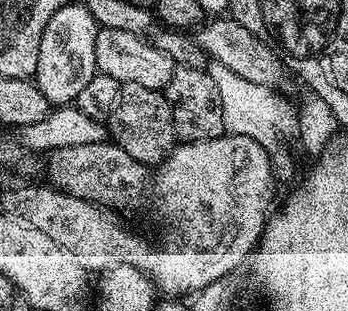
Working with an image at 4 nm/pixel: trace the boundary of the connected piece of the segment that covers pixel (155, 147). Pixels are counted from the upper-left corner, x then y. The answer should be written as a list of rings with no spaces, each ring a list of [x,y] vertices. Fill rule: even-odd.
[[[122,84],[113,107],[111,123],[112,139],[140,164],[156,166],[174,147],[173,115],[164,91],[138,84]]]

